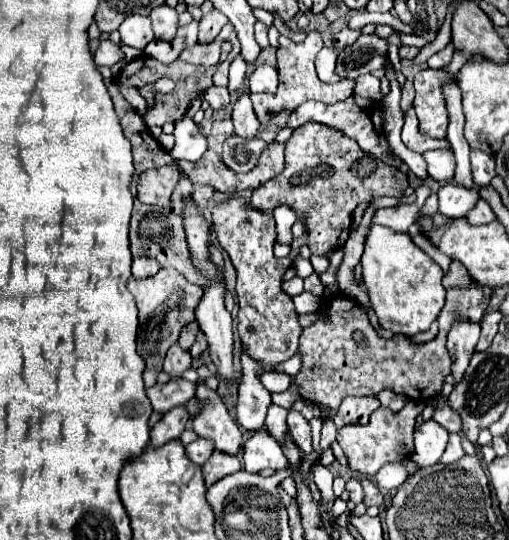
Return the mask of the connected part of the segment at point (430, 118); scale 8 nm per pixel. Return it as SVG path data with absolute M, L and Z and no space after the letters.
M425 68L417 72L413 78L419 130L425 136L431 136L431 138L447 136L449 114L447 114L445 96L443 96L443 86L447 82L457 82L455 74L433 70L433 68Z

